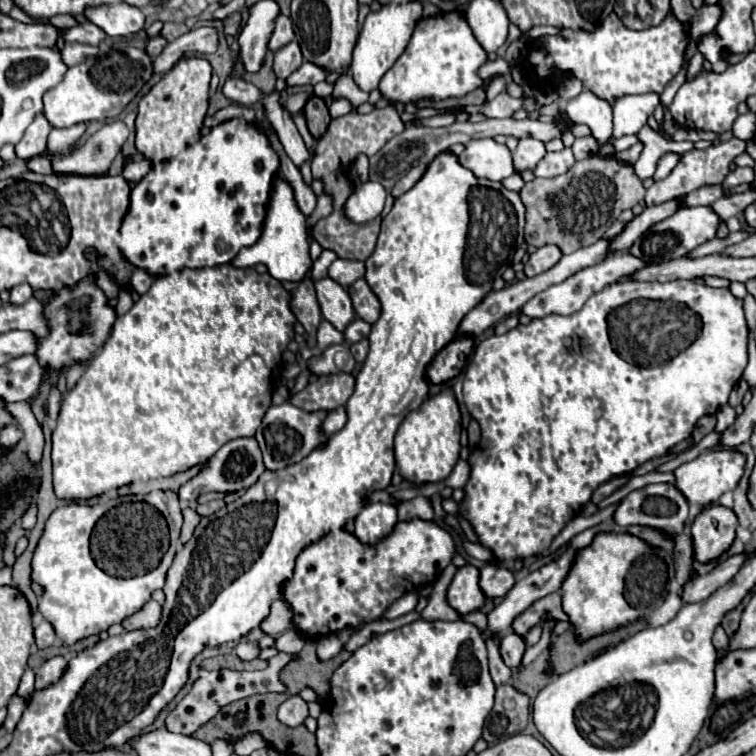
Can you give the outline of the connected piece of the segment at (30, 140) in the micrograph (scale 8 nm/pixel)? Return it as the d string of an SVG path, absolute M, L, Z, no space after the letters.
M39 113L39 117L35 117L35 121L27 127L23 139L15 145L15 153L19 159L29 161L33 157L49 157L49 149L47 149L47 135L49 135L49 123L43 117L43 113Z

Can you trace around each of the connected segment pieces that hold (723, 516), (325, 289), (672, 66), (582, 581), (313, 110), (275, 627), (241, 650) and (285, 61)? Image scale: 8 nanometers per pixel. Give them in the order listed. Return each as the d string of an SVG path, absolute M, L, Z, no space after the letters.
M719 505L703 509L691 525L695 561L711 563L729 551L735 539L735 527L737 517L731 509Z
M333 279L317 281L315 289L317 289L317 301L321 305L323 317L337 331L345 331L349 327L349 323L355 321L355 309L351 305L347 291Z
M669 11L657 27L643 31L627 29L615 13L609 13L595 31L559 29L557 35L541 35L525 57L523 67L535 83L547 83L557 73L569 73L579 79L587 91L615 105L615 101L625 95L663 93L665 85L683 69L689 41L691 35L673 11Z
M625 531L597 533L587 547L577 551L575 561L571 563L571 569L563 581L563 609L569 615L579 635L579 641L585 641L593 635L601 635L605 631L613 631L621 625L627 625L639 617L645 617L649 611L657 609L667 597L667 585L669 585L669 565L659 547L651 547L641 537Z
M311 97L303 109L305 113L305 121L307 121L307 127L311 131L311 135L315 139L323 137L323 133L327 131L327 125L331 123L331 115L329 115L329 109L325 105L325 101L321 97Z
M277 599L271 603L271 613L261 621L261 631L275 637L281 635L285 631L289 631L291 625L291 609L283 599Z
M253 633L247 635L247 637L243 637L241 641L237 641L237 647L233 649L233 653L239 655L241 659L247 659L247 661L249 659L255 659L257 653L259 653L259 649L257 649L257 643L253 639Z
M291 41L289 45L285 45L283 49L279 49L275 53L273 69L275 69L277 77L287 79L295 69L299 69L301 63L303 63L303 55L301 55L301 49L299 49L299 43Z

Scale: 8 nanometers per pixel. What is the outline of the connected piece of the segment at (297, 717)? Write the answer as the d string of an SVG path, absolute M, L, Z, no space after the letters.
M299 695L289 697L285 703L279 705L279 711L277 711L277 719L287 727L299 727L307 715L309 715L307 703Z

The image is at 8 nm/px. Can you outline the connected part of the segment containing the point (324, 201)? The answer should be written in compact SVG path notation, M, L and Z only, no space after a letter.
M323 193L319 195L319 201L317 201L317 209L313 211L313 215L307 219L307 225L315 225L315 221L323 219L323 217L329 217L333 213L333 201L331 201L331 195L329 193Z

